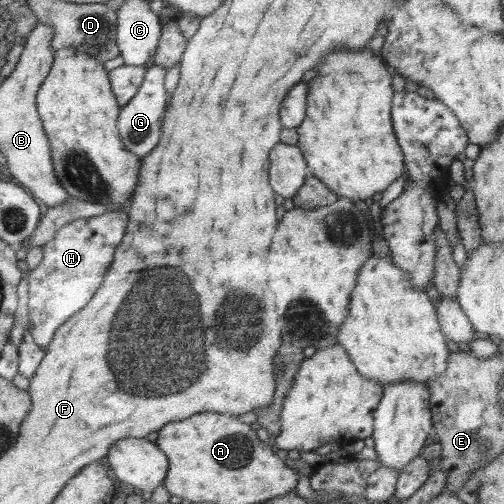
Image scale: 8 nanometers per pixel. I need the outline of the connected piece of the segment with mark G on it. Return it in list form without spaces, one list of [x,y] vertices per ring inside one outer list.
[[[151,65],[136,96],[129,101],[128,105],[122,107],[120,112],[118,123],[120,124],[121,137],[125,140],[125,147],[129,148],[129,151],[135,153],[137,157],[141,157],[141,160],[152,153],[153,149],[157,149],[161,138],[165,134],[164,118],[167,112],[164,108],[165,104],[167,104],[165,72],[166,70],[162,66]]]

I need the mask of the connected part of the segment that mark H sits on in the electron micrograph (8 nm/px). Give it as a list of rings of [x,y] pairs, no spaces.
[[[127,210],[109,211],[97,217],[77,219],[62,226],[55,238],[43,246],[43,259],[38,266],[26,274],[28,281],[28,308],[29,308],[29,332],[34,341],[43,348],[52,344],[56,332],[72,316],[83,310],[101,285],[105,275],[108,274],[116,259],[118,246],[124,241],[125,233],[128,232],[130,216]]]

